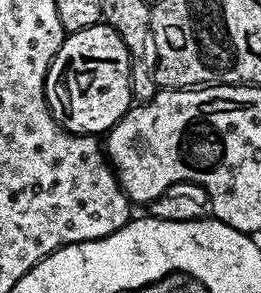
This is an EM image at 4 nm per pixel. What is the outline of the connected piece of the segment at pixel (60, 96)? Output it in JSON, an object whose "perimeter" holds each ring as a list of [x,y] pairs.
{"perimeter":[[[99,23],[86,26],[86,30],[67,33],[46,74],[44,97],[52,116],[68,132],[77,134],[106,134],[133,107],[132,98],[132,55],[118,30],[109,24]]]}

